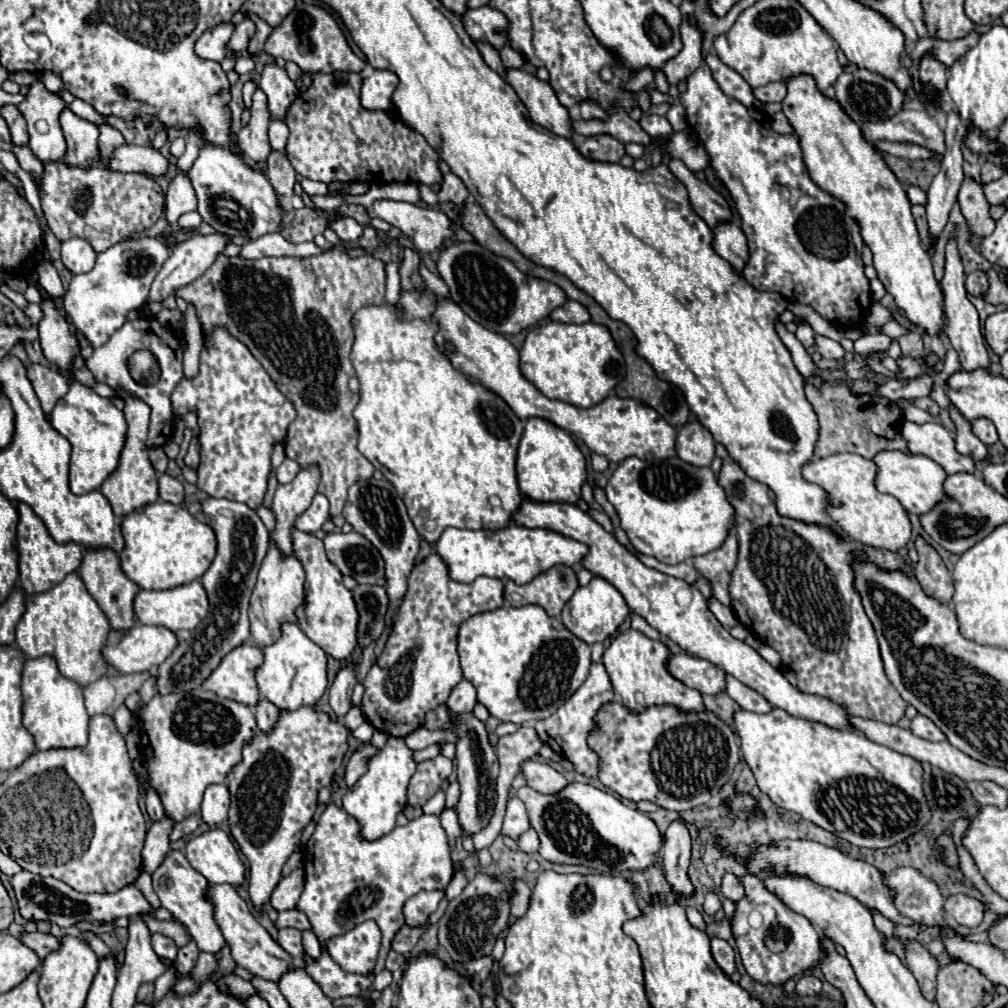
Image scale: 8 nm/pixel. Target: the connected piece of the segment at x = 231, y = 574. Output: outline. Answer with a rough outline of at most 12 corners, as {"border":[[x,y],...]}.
{"border":[[202,503],[218,539],[210,613],[154,673],[158,695],[200,689],[250,637],[268,529],[246,503]]}

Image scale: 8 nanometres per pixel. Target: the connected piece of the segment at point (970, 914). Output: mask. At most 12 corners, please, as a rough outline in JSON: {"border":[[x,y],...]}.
{"border":[[968,895],[946,899],[944,911],[964,927],[982,923],[984,903]]}

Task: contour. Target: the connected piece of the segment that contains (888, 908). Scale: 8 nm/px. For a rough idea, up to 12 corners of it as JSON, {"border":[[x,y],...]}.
{"border":[[782,839],[742,859],[748,873],[804,875],[898,925],[884,875],[836,847]]}

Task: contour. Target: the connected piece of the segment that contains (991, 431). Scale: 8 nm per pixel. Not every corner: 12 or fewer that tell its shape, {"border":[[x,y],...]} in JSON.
{"border":[[984,417],[972,419],[972,433],[986,445],[998,441],[996,427]]}

